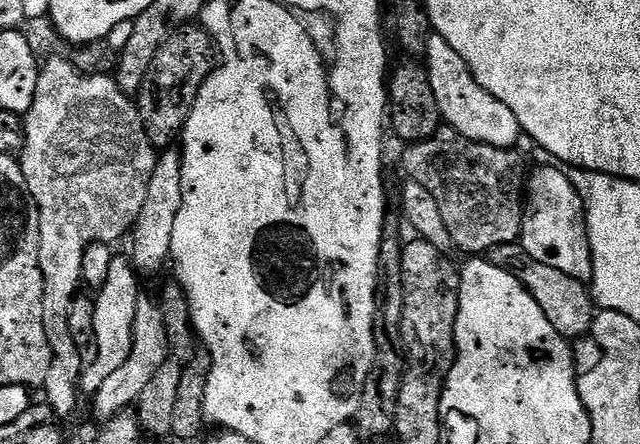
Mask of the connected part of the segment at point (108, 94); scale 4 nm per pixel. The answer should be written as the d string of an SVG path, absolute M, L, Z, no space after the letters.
M54 57L50 62L43 64L38 71L38 82L36 83L36 95L32 99L32 107L24 114L24 128L26 138L22 144L20 154L20 164L24 171L24 179L32 199L36 203L40 215L40 275L44 279L44 335L48 335L48 351L52 353L52 367L48 367L48 379L44 386L45 404L52 407L52 411L60 419L67 419L74 413L74 408L78 405L78 389L80 393L80 382L84 372L84 360L82 361L80 348L73 341L68 332L69 309L79 292L78 285L82 281L82 256L87 246L95 243L99 245L113 246L114 241L118 241L122 236L129 234L134 228L134 220L140 215L140 207L144 207L144 191L148 187L148 179L152 177L152 171L158 162L156 147L148 139L146 128L142 122L142 116L138 110L135 98L126 94L110 75L90 76L86 72L77 69L73 60L62 57Z

